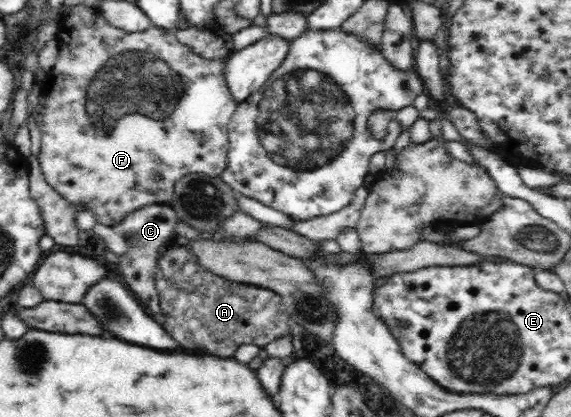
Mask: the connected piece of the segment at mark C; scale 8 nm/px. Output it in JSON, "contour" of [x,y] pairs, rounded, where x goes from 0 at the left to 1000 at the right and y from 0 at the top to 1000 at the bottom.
{"contour":[[[264,489],[222,513],[208,532],[208,547],[212,547],[208,554],[222,580],[222,600],[207,614],[207,628],[198,638],[208,638],[210,669],[222,679],[222,691],[236,700],[236,710],[243,712],[243,727],[250,729],[264,753],[280,748],[273,647],[285,597],[305,571],[303,542],[312,525],[312,513],[294,489]]]}

